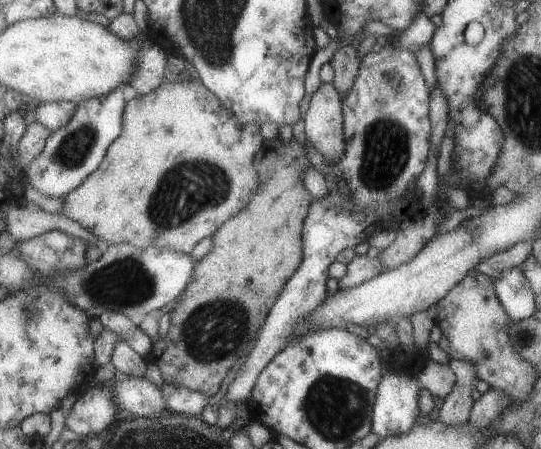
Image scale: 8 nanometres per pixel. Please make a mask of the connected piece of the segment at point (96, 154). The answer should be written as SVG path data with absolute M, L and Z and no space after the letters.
M120 85L106 96L78 104L71 121L65 127L56 129L47 139L43 151L28 163L25 177L29 185L48 198L63 199L99 167L111 142L122 132L126 106L123 89L126 85Z

